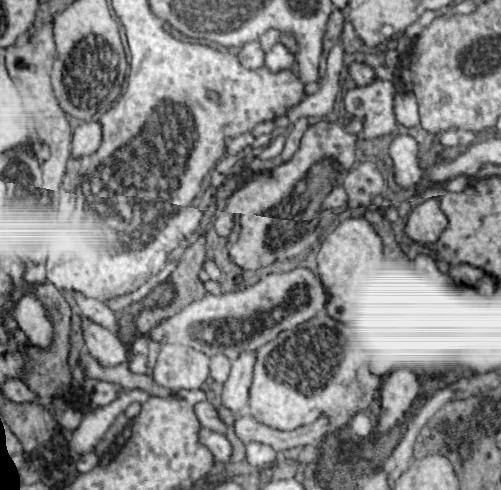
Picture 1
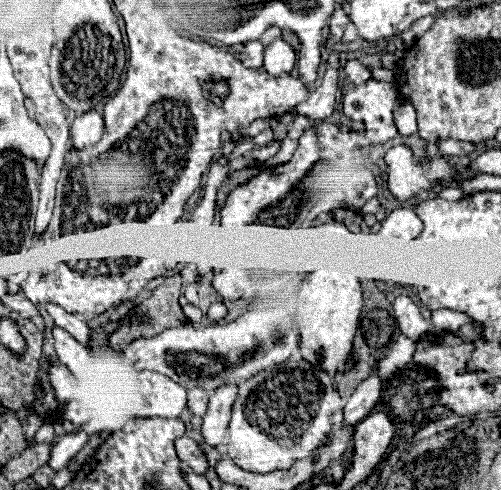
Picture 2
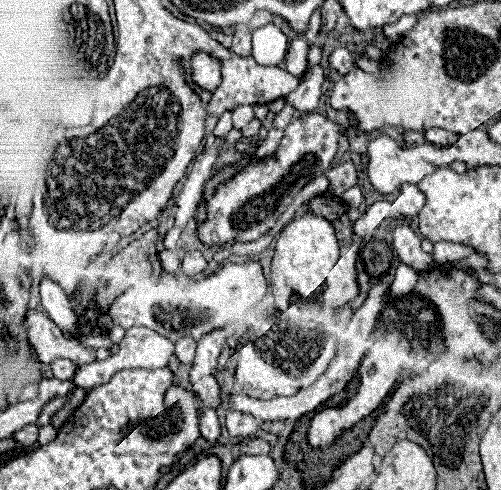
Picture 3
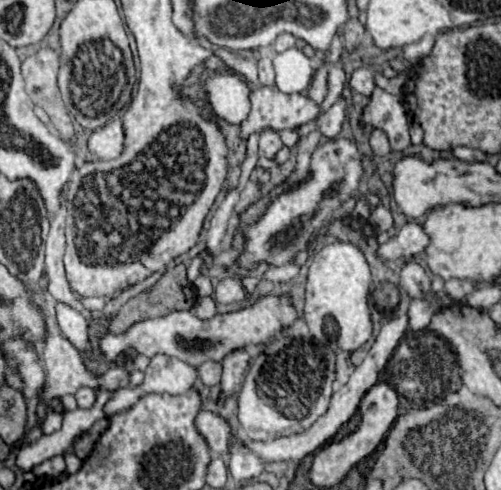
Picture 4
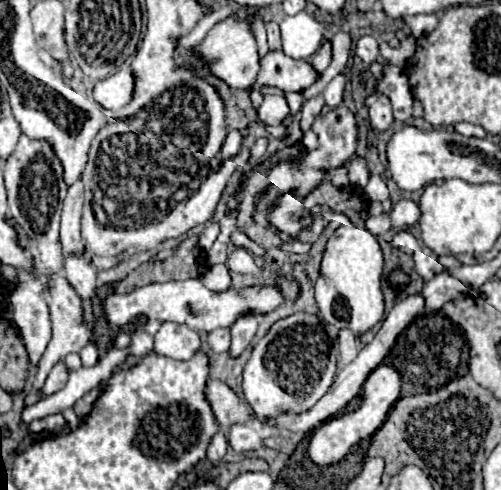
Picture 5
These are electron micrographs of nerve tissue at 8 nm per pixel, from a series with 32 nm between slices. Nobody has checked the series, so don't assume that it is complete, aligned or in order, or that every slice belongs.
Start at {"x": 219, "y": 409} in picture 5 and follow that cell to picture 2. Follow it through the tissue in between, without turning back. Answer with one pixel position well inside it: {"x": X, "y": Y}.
{"x": 189, "y": 453}

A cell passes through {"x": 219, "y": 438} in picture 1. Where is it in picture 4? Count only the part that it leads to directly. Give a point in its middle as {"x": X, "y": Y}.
{"x": 217, "y": 478}

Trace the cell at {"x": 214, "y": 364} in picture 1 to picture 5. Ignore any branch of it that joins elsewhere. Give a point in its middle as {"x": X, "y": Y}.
{"x": 220, "y": 341}

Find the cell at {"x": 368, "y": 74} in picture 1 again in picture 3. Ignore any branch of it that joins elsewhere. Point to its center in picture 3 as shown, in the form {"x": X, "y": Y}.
{"x": 342, "y": 60}

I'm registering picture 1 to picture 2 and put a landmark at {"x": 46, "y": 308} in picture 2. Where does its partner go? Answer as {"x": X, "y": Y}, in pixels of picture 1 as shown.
{"x": 69, "y": 291}

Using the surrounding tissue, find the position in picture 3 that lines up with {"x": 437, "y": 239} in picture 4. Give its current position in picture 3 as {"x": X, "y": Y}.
{"x": 430, "y": 201}

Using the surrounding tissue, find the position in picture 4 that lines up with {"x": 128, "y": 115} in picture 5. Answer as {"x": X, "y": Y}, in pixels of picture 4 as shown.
{"x": 128, "y": 163}

